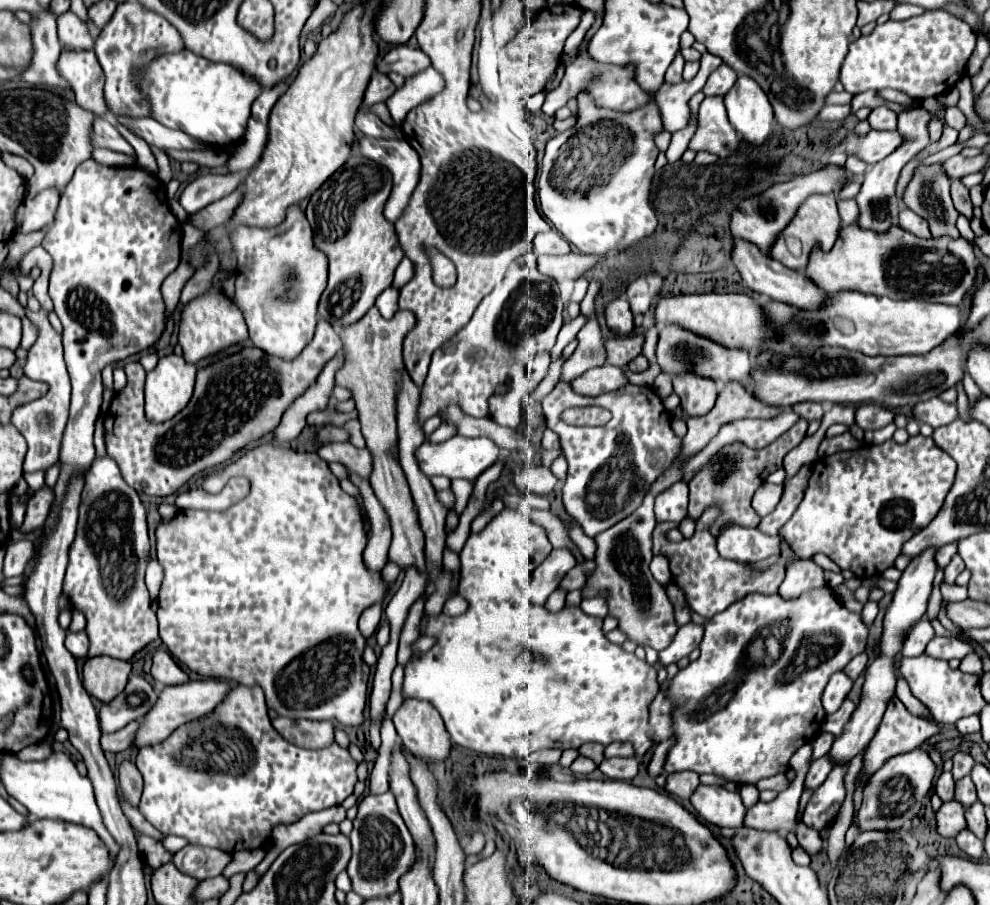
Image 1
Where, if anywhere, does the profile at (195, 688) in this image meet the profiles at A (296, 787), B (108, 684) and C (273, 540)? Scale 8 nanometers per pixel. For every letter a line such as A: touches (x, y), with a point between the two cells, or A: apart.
A: touches (189, 721)
B: apart
C: touches (217, 678)

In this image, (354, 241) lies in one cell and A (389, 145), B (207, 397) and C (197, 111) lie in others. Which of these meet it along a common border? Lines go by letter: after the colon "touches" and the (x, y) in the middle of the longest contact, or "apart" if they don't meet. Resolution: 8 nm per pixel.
A: touches (392, 182)
B: touches (328, 321)
C: apart

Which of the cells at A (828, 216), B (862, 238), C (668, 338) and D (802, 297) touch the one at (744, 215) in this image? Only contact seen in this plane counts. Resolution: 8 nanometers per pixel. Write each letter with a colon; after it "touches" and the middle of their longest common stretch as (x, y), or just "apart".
A: touches (795, 213)
B: apart
C: apart
D: touches (751, 242)

